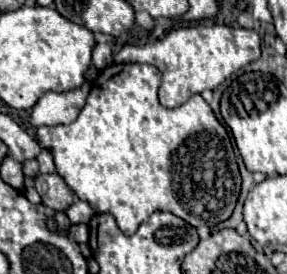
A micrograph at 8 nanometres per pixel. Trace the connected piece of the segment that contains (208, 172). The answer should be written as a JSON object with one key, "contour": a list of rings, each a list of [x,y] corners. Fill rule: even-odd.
{"contour":[[[114,63],[114,65],[110,65],[110,67],[106,67],[106,69],[102,69],[102,71],[100,71],[100,75],[98,75],[98,79],[94,81],[94,85],[92,85],[92,91],[90,91],[90,95],[88,95],[88,101],[86,101],[86,105],[84,105],[84,109],[80,111],[80,115],[78,115],[78,119],[76,119],[76,121],[72,121],[72,123],[68,123],[68,125],[54,125],[54,127],[46,127],[46,125],[44,125],[44,127],[40,127],[40,129],[38,129],[38,143],[40,143],[42,147],[48,147],[48,149],[50,149],[50,145],[52,145],[52,157],[54,157],[54,163],[56,163],[56,173],[64,177],[64,181],[66,181],[66,185],[68,185],[68,187],[70,187],[70,189],[72,189],[72,191],[74,191],[74,193],[76,193],[76,195],[78,195],[78,197],[80,197],[82,201],[86,201],[86,203],[88,203],[88,205],[90,205],[90,207],[92,207],[92,209],[94,209],[96,213],[110,213],[110,215],[114,215],[114,219],[116,219],[116,223],[118,223],[118,227],[120,227],[120,229],[122,229],[122,233],[126,233],[126,235],[132,235],[132,233],[134,233],[134,231],[138,229],[138,225],[140,225],[140,223],[142,223],[144,219],[148,219],[148,217],[150,217],[152,213],[156,213],[156,211],[170,211],[170,213],[174,213],[174,215],[178,215],[180,219],[184,219],[186,223],[190,223],[192,227],[200,227],[200,225],[208,225],[208,227],[214,227],[214,225],[217,225],[217,229],[219,230],[224,228],[236,229],[238,225],[236,225],[236,227],[222,227],[222,221],[226,221],[226,219],[228,219],[230,215],[232,217],[232,215],[234,215],[234,211],[236,211],[238,207],[240,207],[240,211],[242,211],[242,221],[243,221],[243,205],[249,191],[246,191],[246,195],[242,197],[242,185],[240,192],[240,174],[242,178],[242,173],[238,173],[238,167],[240,171],[240,167],[244,165],[244,162],[239,154],[236,144],[234,143],[234,141],[230,141],[230,135],[228,135],[228,132],[230,132],[230,130],[225,125],[224,120],[222,119],[220,113],[220,100],[222,97],[222,93],[224,92],[224,89],[228,87],[229,84],[230,82],[226,81],[224,84],[222,84],[221,86],[219,86],[214,90],[205,90],[204,92],[201,93],[204,99],[202,99],[200,95],[192,95],[192,97],[188,99],[188,103],[184,103],[182,107],[176,107],[176,109],[166,109],[166,107],[162,107],[162,105],[158,103],[158,95],[156,95],[156,91],[158,91],[158,85],[160,85],[160,71],[158,71],[158,69],[154,67],[154,65],[146,65],[146,63],[124,63],[124,65],[116,65],[116,63]]]}

